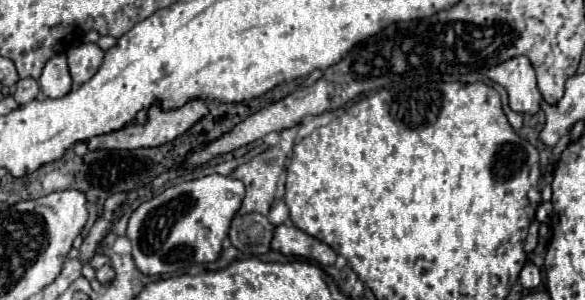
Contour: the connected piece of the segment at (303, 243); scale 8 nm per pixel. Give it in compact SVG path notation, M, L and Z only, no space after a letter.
M276 225L274 237L272 237L272 249L284 253L284 255L296 255L314 259L320 265L332 265L336 261L336 253L318 241L312 235L306 235L304 231L296 229L294 225Z

